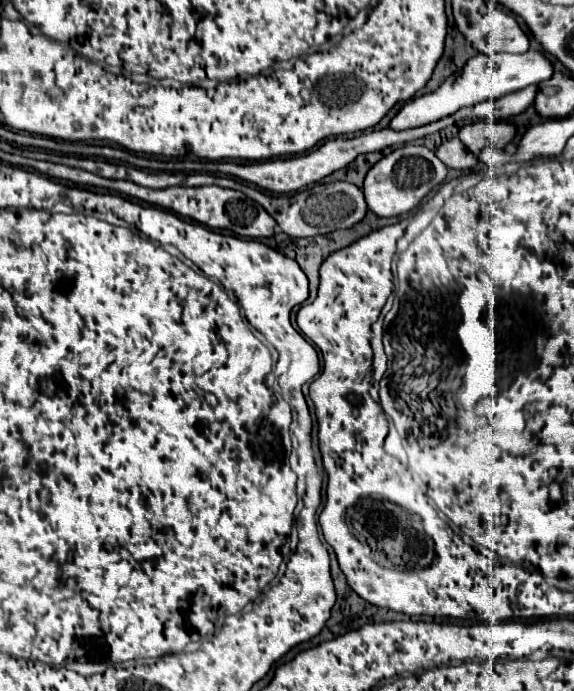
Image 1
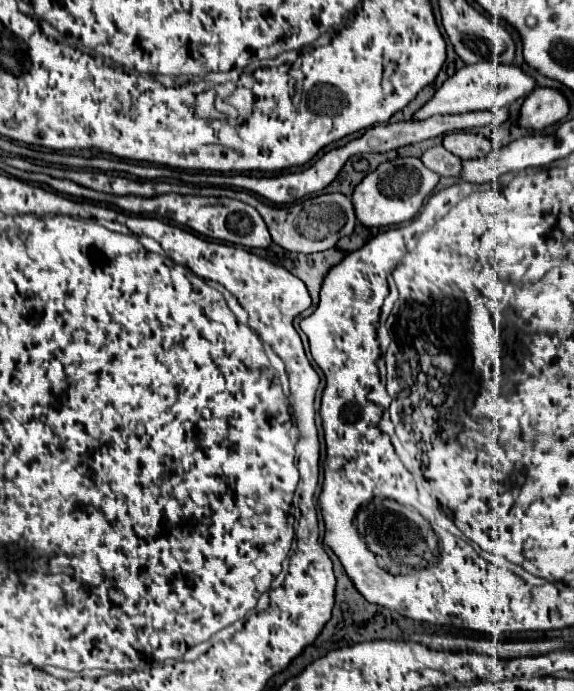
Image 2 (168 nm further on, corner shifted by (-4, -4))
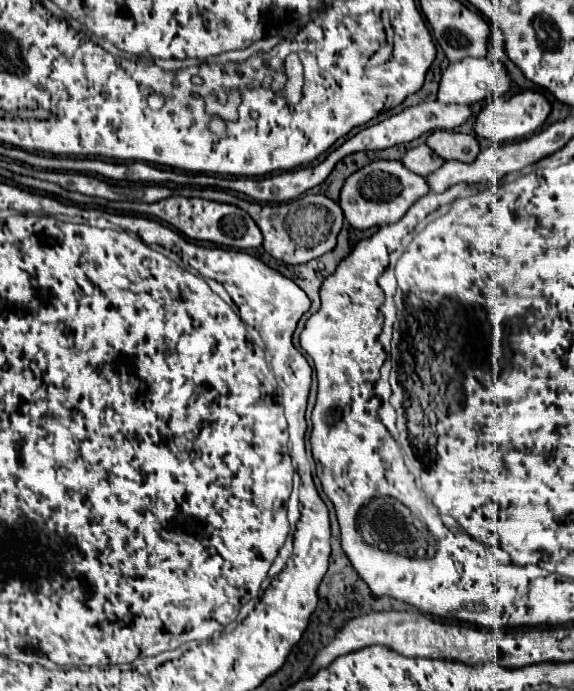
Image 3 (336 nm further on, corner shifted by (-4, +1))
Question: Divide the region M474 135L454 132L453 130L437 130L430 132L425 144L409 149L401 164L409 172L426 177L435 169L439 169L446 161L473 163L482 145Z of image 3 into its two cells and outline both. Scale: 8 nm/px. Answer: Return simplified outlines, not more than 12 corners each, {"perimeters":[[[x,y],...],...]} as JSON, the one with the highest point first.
{"perimeters":[[[430,132],[429,150],[446,161],[473,163],[482,145],[474,135]],[[426,144],[409,149],[401,164],[426,177],[445,163]]]}

